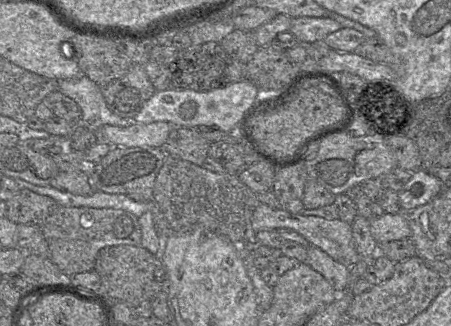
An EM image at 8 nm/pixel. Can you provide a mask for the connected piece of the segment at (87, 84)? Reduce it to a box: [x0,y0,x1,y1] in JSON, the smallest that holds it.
[58,75,134,131]

